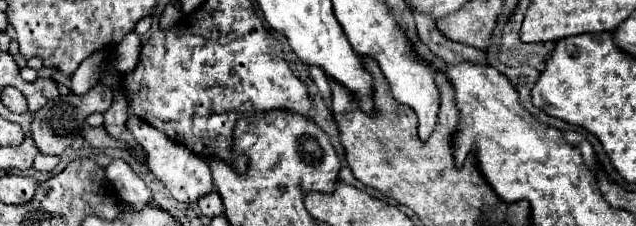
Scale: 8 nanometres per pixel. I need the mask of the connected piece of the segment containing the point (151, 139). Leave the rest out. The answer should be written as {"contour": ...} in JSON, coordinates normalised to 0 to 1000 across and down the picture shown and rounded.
{"contour":[[[203,522],[200,531],[200,575],[209,602],[209,619],[222,646],[222,664],[228,681],[231,752],[266,832],[272,876],[294,903],[294,894],[307,894],[313,867],[335,841],[332,752],[329,752],[322,699],[313,699],[307,673],[294,664],[294,646],[275,637],[256,584],[250,584],[247,566],[241,566],[237,549],[231,549],[231,540],[219,531],[219,522]]]}

